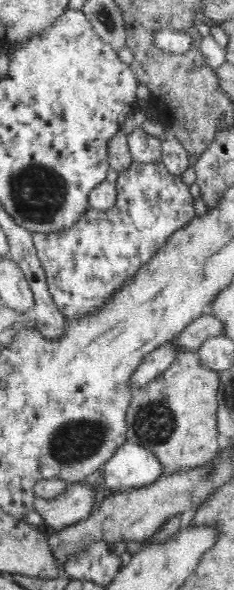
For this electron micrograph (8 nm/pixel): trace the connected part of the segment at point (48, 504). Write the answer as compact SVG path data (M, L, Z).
M84 483L67 484L64 492L54 497L34 497L31 508L42 516L45 529L50 531L64 529L87 519L98 496L92 485Z

